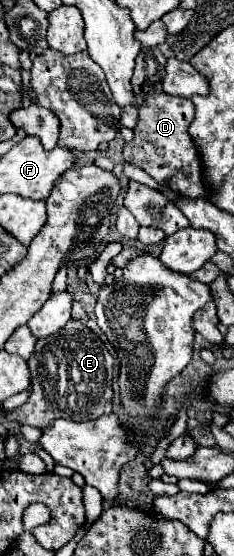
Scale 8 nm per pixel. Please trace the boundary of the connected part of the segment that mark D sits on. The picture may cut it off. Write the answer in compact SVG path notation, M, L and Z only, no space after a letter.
M149 94L139 108L139 120L133 130L135 136L123 146L123 160L145 170L157 182L187 198L209 198L211 188L207 188L203 180L203 162L193 138L187 132L189 124L193 122L193 114L195 106L187 98Z

